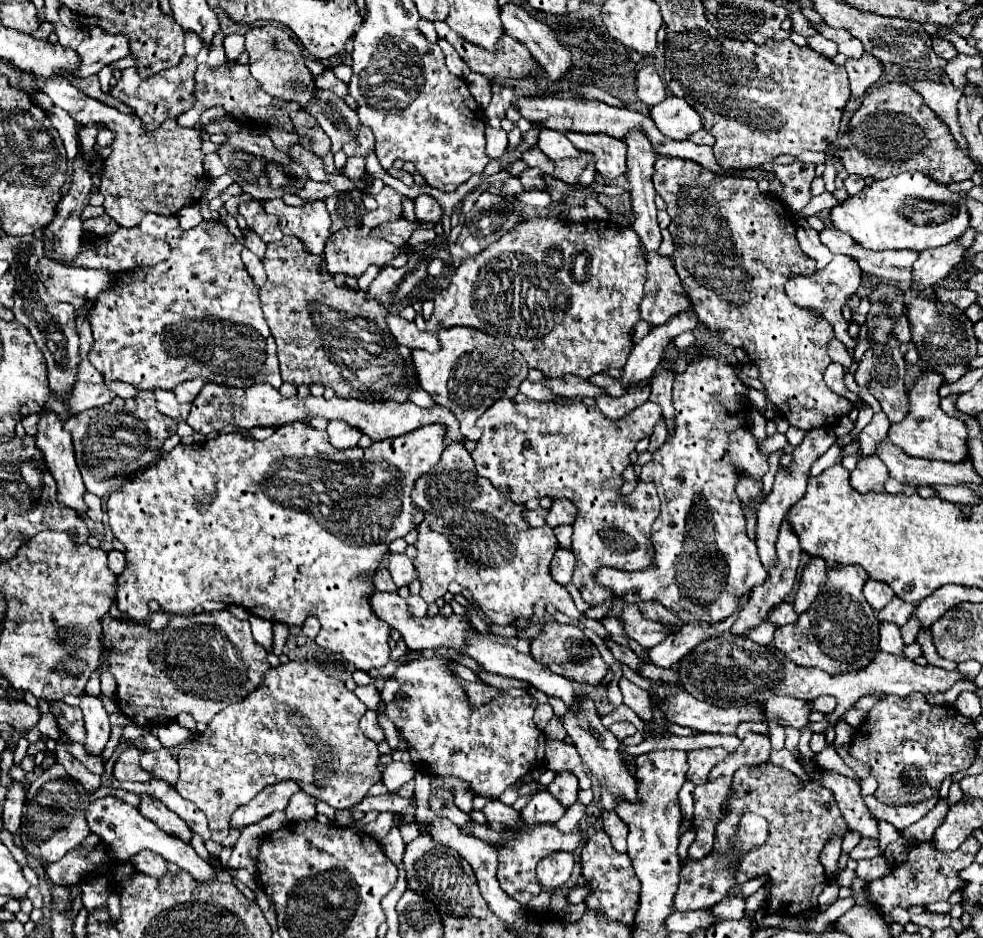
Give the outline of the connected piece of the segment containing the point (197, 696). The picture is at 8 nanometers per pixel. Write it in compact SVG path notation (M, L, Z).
M213 611L213 613L199 613L199 615L173 615L167 623L165 629L161 631L151 631L147 623L137 623L131 619L113 619L111 615L103 615L101 617L101 625L103 625L103 649L107 651L103 659L107 659L107 667L109 673L115 677L117 681L117 691L115 691L115 701L119 705L119 711L135 725L139 727L157 727L157 725L167 725L171 721L175 721L175 717L185 711L189 715L195 717L195 721L203 721L209 723L213 719L215 713L219 713L221 709L225 709L227 705L233 705L237 701L241 701L243 697L247 697L249 693L253 693L253 689L257 689L257 685L261 683L261 677L265 675L265 669L269 669L269 661L267 661L267 651L253 639L251 635L251 627L249 621L239 621L237 617L233 617L229 611Z

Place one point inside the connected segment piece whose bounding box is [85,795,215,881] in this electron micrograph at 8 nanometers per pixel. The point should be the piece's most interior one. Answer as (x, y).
(120, 825)

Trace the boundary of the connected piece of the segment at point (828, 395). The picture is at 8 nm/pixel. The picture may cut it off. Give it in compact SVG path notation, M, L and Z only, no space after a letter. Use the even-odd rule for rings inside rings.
M659 157L655 161L653 183L657 195L667 203L667 213L671 217L669 231L673 235L675 253L673 267L683 283L685 293L689 293L691 307L699 321L721 333L721 339L731 347L743 349L751 363L761 373L761 383L765 385L767 399L779 409L779 413L797 429L815 429L833 425L841 415L853 409L853 403L837 393L833 393L823 381L823 371L831 363L827 355L827 345L835 337L831 323L827 323L817 311L801 309L785 297L783 283L793 273L813 273L815 259L807 257L793 229L791 211L773 193L763 193L755 179L747 177L717 177L703 169L701 165L677 157Z

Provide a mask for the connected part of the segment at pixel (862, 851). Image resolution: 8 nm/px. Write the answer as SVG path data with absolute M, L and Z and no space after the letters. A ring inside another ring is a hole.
M861 838L859 845L849 853L849 857L853 857L855 861L861 861L863 859L873 859L879 855L879 841Z

